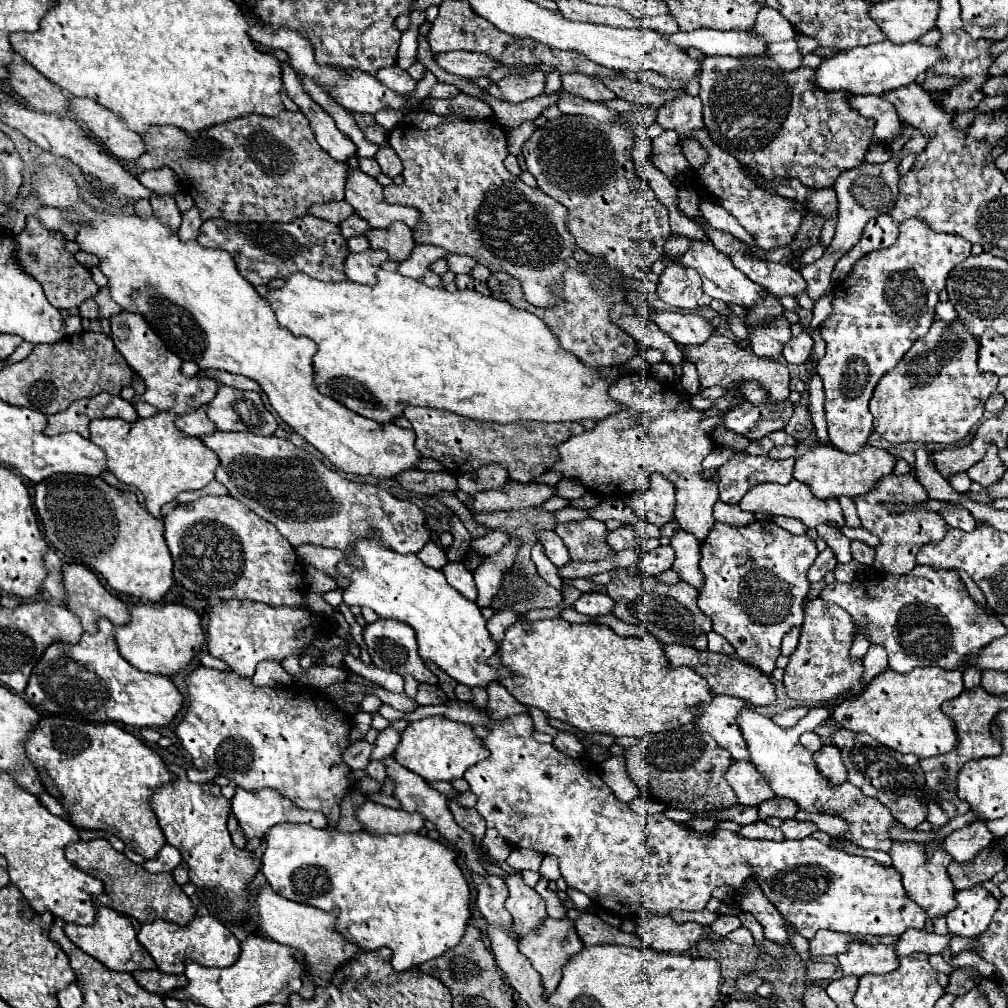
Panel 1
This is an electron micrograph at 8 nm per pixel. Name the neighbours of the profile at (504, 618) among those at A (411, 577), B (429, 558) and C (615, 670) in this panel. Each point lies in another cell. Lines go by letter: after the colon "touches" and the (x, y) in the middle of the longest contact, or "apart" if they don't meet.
A: touches (490, 633)
B: apart
C: touches (506, 631)

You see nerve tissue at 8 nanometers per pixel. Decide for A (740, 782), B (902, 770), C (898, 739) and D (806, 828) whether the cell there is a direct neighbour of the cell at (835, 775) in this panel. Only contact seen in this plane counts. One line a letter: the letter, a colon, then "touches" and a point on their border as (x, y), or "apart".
A: apart
B: touches (841, 758)
C: apart
D: apart

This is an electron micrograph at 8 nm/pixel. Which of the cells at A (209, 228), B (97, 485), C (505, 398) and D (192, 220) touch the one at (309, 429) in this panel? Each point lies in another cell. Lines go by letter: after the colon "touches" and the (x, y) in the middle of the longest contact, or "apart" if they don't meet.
A: touches (231, 257)
B: apart
C: touches (314, 371)
D: touches (183, 241)

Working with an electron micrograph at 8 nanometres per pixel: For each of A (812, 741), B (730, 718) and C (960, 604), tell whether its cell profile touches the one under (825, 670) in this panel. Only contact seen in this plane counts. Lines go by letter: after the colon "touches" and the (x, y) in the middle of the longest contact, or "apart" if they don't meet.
A: apart
B: apart
C: touches (842, 608)

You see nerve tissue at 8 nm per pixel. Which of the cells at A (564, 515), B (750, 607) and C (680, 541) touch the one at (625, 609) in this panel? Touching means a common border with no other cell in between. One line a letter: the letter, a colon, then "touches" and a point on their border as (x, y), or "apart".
A: apart
B: touches (702, 610)
C: touches (690, 584)

